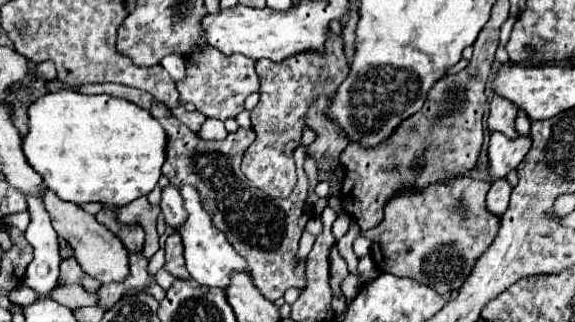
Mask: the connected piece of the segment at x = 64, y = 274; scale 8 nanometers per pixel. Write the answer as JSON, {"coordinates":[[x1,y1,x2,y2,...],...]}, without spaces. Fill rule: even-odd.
{"coordinates":[[73,253,69,257,65,257,61,261,61,275,57,285,67,285,67,283,81,283,81,277,85,277,87,273,81,271,81,265,77,265,77,259,73,257]]}

